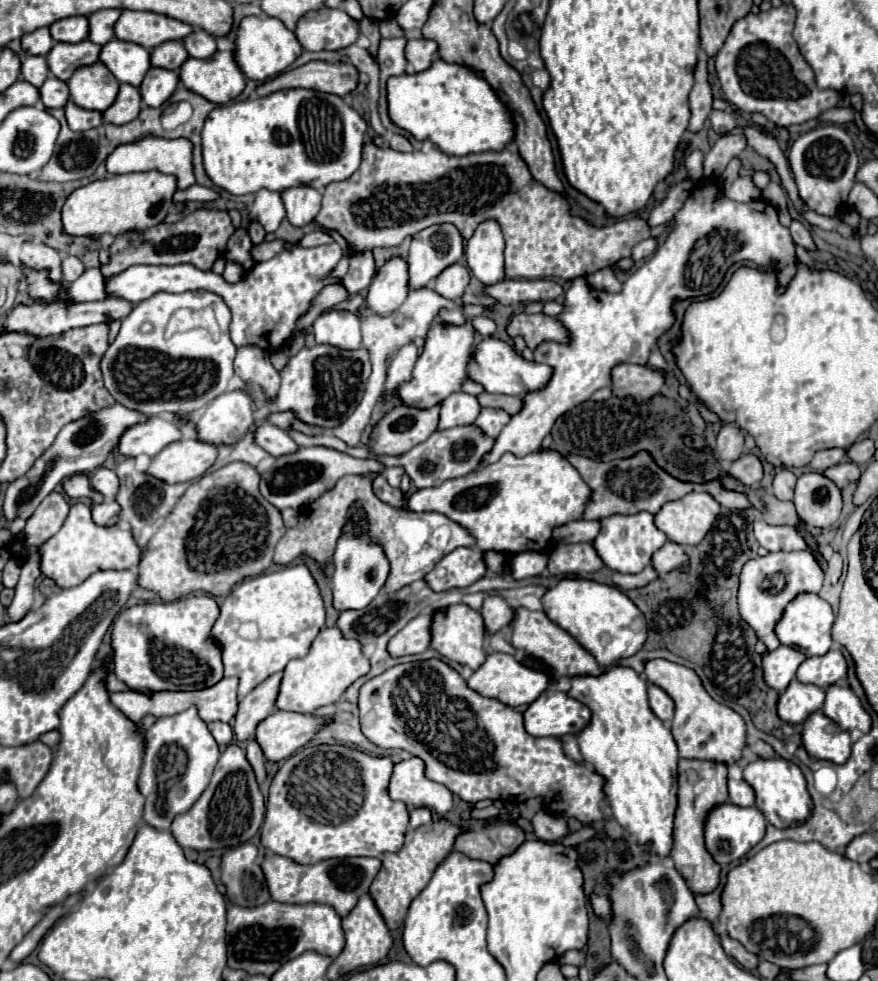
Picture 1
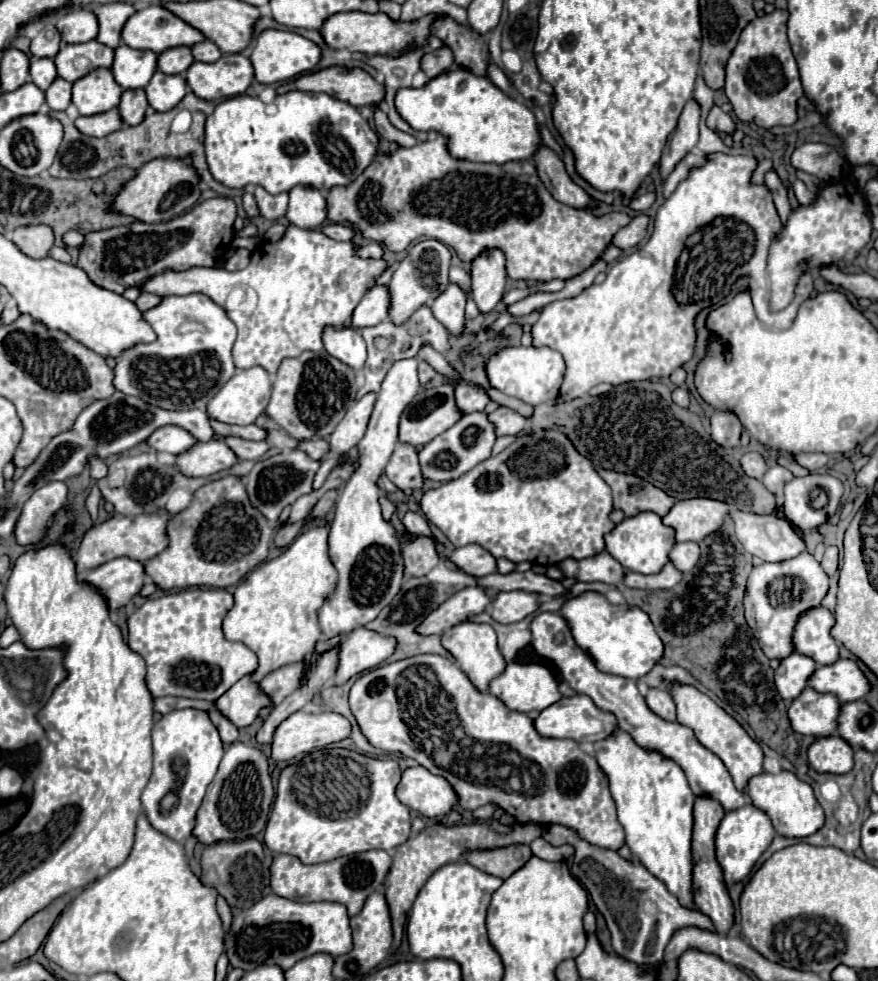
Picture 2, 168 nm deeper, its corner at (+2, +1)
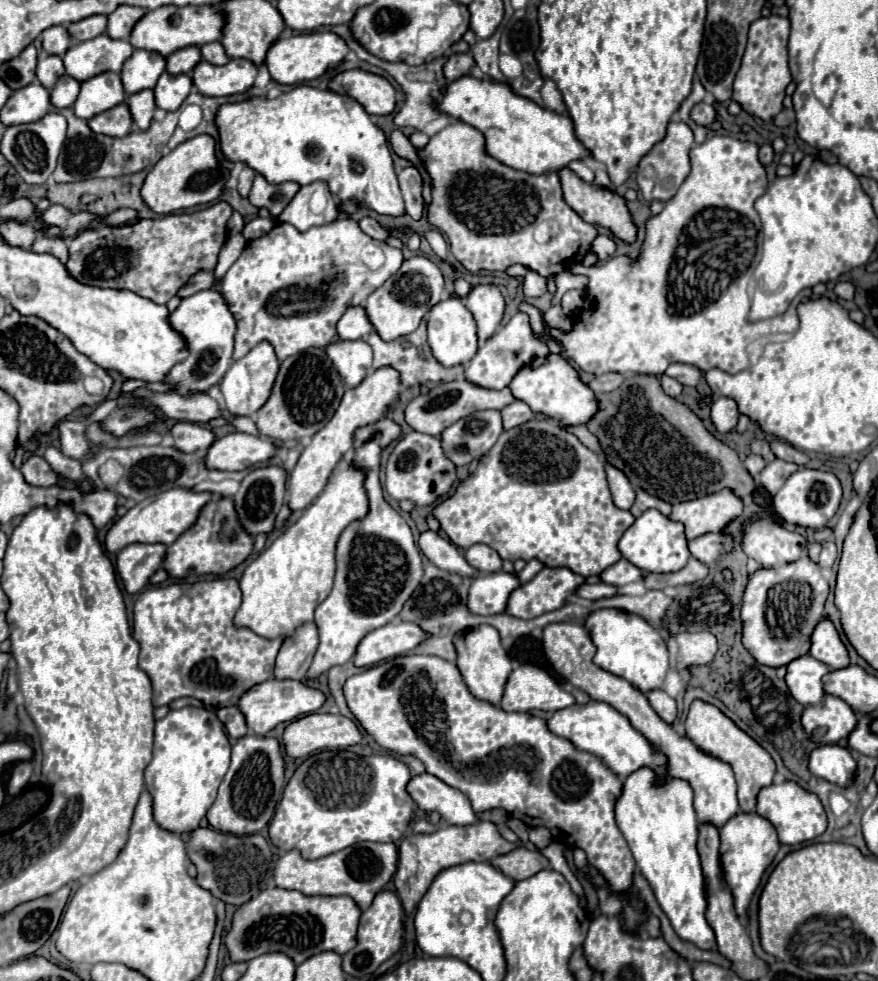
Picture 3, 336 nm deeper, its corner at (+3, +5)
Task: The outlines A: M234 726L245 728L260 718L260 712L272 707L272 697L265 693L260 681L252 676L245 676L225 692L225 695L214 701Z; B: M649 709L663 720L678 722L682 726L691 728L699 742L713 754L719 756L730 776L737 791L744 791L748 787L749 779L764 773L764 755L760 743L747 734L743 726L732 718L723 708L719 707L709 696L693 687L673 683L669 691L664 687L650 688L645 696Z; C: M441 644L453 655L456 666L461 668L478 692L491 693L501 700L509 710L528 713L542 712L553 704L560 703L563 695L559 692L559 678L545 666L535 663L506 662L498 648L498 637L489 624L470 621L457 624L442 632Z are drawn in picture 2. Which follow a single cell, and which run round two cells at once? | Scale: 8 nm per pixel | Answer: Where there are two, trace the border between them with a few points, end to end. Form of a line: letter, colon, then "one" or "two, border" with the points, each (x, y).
A: one
B: two, border (671, 691), (672, 700), (675, 704), (676, 720)
C: two, border (507, 662), (503, 671), (488, 685), (488, 692)

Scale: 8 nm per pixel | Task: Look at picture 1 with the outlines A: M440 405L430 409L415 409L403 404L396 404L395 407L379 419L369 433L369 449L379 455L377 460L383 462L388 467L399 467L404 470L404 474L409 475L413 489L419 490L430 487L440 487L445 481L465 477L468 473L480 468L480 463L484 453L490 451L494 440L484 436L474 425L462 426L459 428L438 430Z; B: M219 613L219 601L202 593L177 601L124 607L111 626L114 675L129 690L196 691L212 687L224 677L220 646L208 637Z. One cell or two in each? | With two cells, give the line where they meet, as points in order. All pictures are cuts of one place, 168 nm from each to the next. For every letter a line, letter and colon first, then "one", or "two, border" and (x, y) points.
A: two, border (437, 430), (422, 442), (401, 454), (379, 455)
B: one

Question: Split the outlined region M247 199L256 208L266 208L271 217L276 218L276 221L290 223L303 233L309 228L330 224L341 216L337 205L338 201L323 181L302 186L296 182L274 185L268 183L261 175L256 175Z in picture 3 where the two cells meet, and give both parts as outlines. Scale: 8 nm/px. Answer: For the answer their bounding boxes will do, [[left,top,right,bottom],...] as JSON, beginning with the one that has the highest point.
[[247,175,300,218],[276,181,341,232]]

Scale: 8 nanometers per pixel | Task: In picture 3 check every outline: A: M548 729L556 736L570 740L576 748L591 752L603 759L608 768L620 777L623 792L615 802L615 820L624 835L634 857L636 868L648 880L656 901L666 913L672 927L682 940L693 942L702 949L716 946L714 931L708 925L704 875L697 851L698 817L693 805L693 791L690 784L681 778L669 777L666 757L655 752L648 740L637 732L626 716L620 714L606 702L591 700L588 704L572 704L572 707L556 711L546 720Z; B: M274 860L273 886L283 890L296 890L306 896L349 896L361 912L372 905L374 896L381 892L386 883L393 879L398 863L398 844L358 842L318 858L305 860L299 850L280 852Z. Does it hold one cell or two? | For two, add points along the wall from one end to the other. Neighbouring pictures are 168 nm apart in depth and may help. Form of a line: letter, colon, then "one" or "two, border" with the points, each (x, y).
A: two, border (668, 776), (659, 775), (649, 766), (641, 766), (632, 771), (622, 781)
B: one

